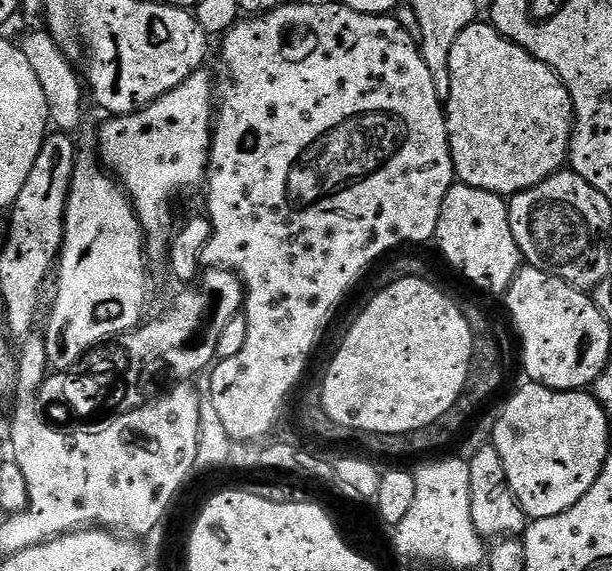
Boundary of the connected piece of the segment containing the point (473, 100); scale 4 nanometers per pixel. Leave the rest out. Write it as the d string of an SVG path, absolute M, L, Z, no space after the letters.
M490 23L465 27L449 51L449 95L445 99L447 134L456 178L469 187L510 199L560 172L568 164L575 112L565 83L545 63L505 39Z

